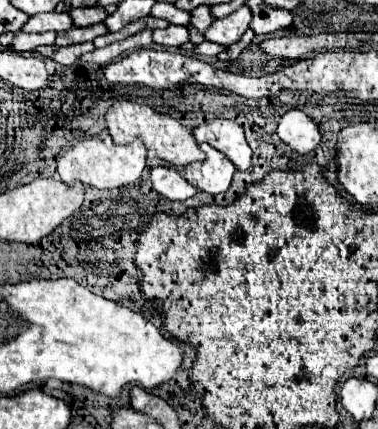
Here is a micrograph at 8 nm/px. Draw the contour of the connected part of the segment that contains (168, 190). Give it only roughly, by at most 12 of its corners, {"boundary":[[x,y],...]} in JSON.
{"boundary":[[154,167],[154,189],[170,201],[186,201],[196,189],[174,167]]}

